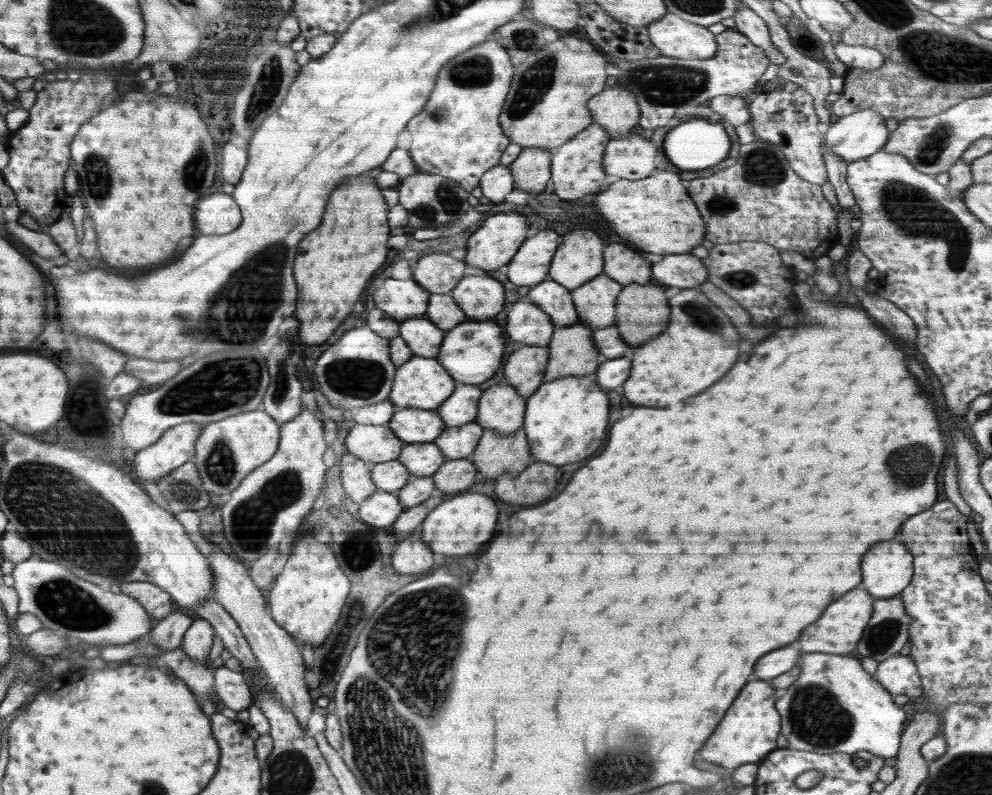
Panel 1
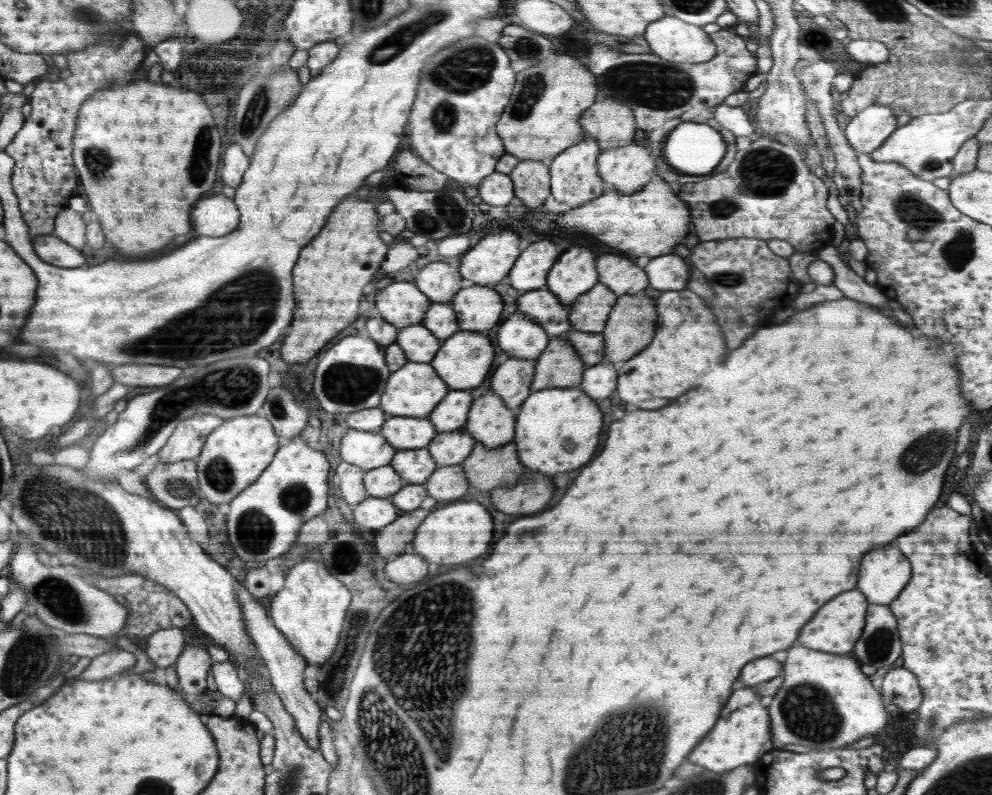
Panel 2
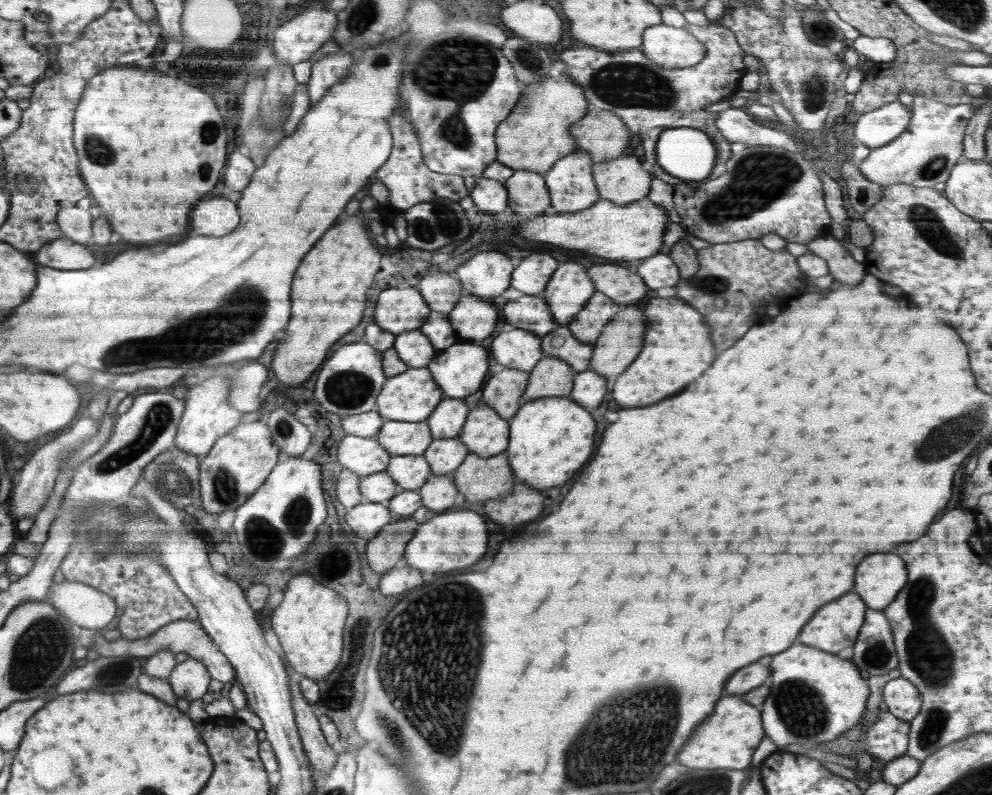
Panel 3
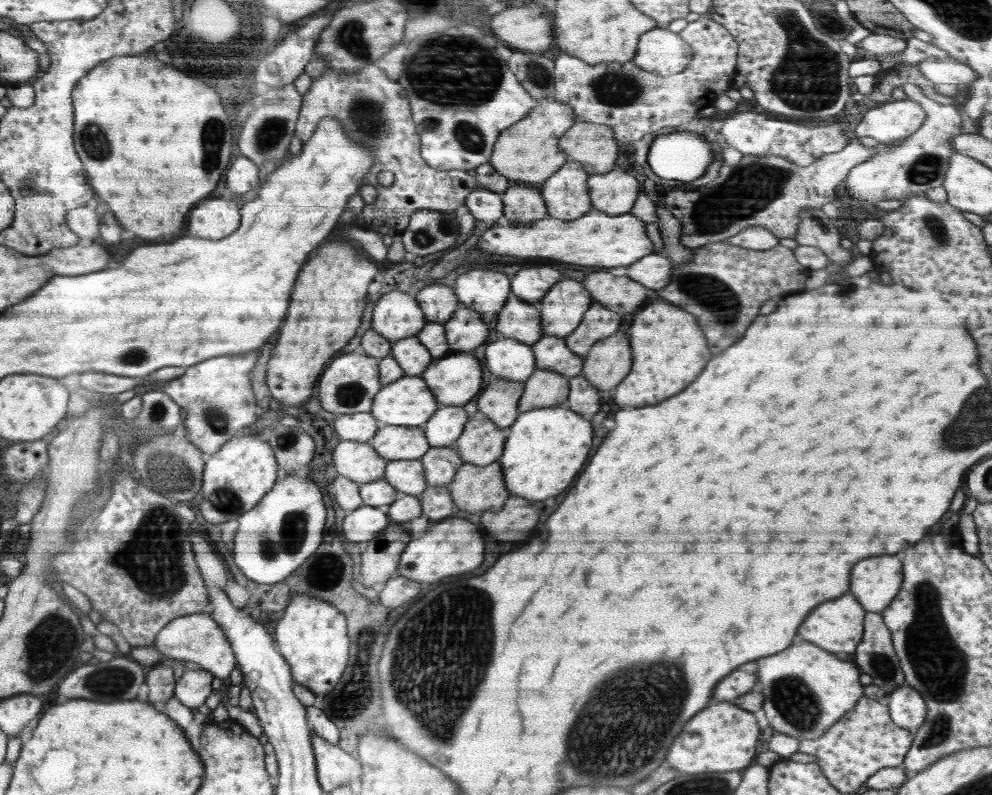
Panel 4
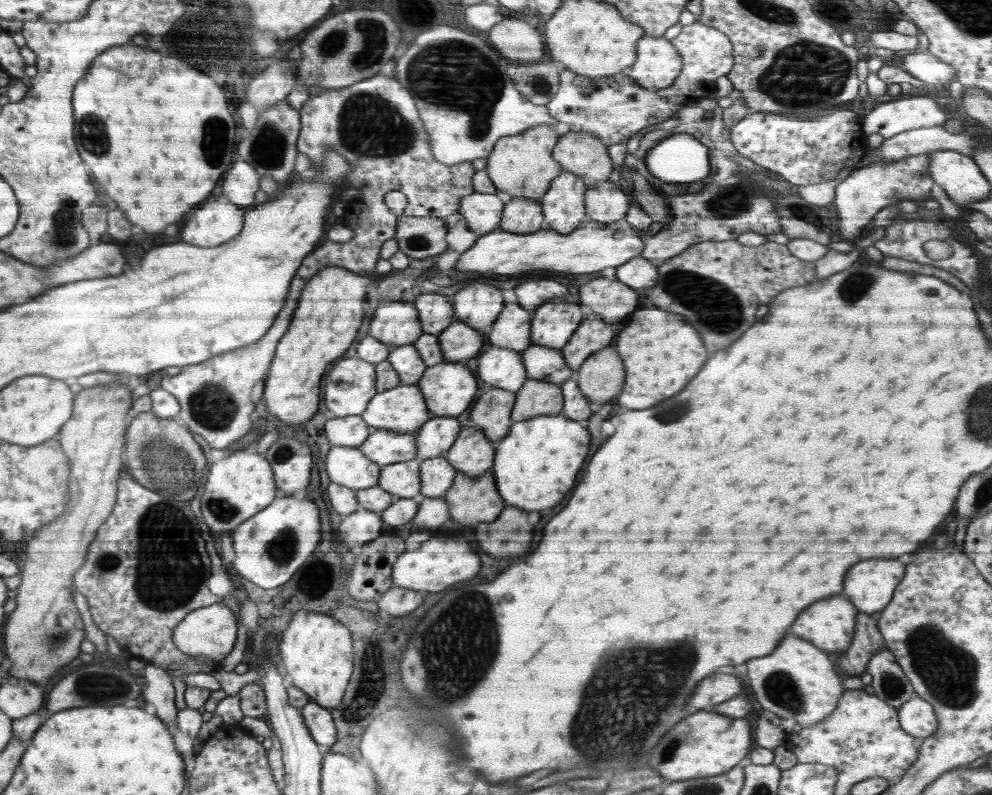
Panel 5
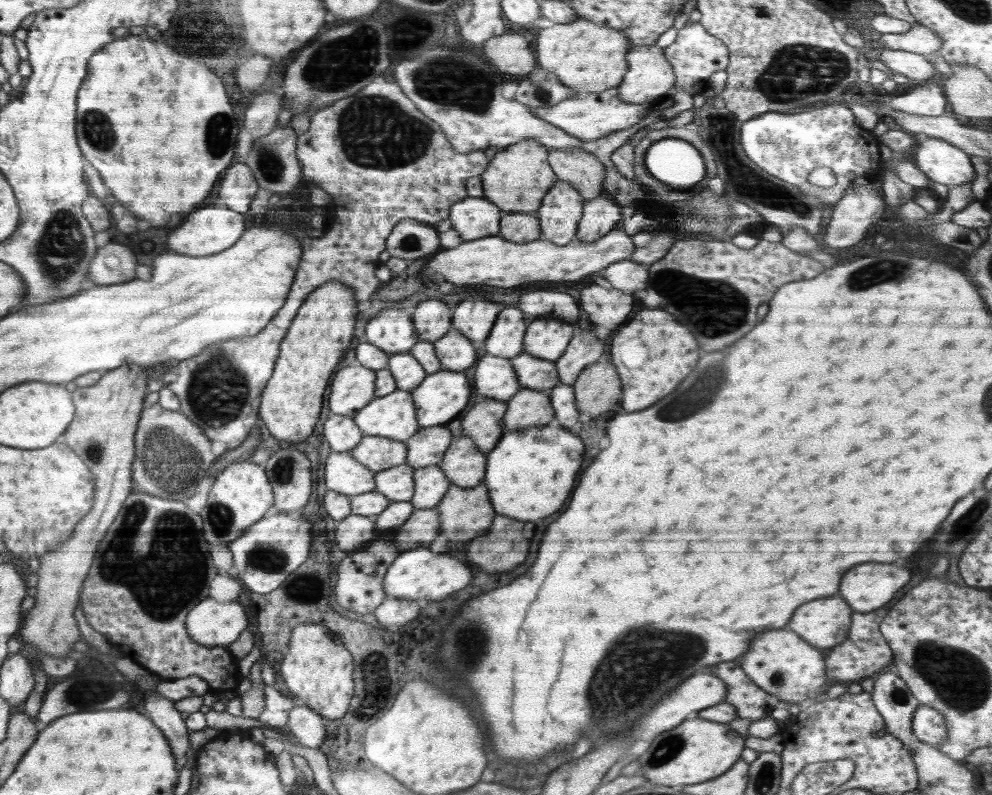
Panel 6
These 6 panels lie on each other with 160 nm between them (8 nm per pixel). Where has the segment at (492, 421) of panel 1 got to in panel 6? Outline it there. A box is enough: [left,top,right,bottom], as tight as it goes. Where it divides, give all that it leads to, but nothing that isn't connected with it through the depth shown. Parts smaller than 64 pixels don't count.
[438,436,487,488]

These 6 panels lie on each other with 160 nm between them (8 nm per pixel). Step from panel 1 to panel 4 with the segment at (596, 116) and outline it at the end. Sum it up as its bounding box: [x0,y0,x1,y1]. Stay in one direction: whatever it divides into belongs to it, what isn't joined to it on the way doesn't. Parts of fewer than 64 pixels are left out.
[559,121,619,175]

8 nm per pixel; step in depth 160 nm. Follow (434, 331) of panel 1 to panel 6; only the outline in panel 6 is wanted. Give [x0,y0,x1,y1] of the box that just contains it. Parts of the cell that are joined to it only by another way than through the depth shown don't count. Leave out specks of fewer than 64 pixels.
[387,352,427,391]

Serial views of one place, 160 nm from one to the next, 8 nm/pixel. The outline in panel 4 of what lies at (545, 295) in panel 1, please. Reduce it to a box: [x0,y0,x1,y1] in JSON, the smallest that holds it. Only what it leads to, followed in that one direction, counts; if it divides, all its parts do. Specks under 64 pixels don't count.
[497,298,543,345]

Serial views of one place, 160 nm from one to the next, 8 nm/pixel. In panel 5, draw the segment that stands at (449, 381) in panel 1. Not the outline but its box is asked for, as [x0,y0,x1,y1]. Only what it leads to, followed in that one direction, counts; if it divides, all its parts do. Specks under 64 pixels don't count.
[359,384,432,435]

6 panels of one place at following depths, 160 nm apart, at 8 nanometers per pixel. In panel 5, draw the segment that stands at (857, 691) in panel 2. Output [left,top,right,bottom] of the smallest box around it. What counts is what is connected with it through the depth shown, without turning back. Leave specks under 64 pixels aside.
[746,636,847,728]

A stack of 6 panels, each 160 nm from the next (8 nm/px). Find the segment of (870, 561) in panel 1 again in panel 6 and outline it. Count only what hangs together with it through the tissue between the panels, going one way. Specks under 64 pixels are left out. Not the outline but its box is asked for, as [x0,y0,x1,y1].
[840,564,910,613]

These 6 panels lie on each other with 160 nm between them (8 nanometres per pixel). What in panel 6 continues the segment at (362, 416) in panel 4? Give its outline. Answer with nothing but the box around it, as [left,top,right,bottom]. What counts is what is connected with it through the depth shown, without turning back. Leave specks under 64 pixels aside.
[324,415,364,452]

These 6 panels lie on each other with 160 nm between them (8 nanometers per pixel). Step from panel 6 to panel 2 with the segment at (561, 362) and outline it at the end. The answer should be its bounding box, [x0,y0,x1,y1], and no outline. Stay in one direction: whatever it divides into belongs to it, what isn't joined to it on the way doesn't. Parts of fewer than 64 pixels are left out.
[568,284,617,333]

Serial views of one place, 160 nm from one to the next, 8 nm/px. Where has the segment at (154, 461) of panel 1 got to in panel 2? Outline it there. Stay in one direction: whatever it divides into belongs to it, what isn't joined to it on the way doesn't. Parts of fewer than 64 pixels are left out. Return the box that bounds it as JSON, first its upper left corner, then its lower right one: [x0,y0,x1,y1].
[158,414,224,463]

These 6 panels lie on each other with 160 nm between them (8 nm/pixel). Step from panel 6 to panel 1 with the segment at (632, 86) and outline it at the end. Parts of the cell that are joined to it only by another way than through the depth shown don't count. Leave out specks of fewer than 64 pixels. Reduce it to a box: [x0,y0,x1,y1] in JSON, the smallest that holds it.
[647,12,715,59]

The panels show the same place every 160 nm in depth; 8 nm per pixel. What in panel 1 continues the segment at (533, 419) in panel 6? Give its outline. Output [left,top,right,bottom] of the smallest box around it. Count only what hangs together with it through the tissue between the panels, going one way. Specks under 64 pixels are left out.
[543,323,603,382]

